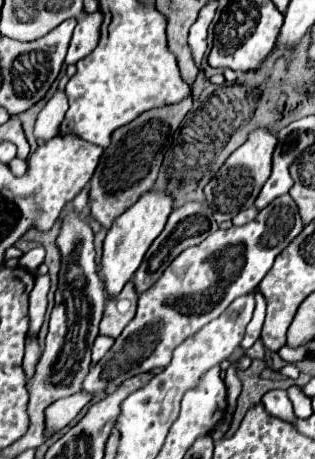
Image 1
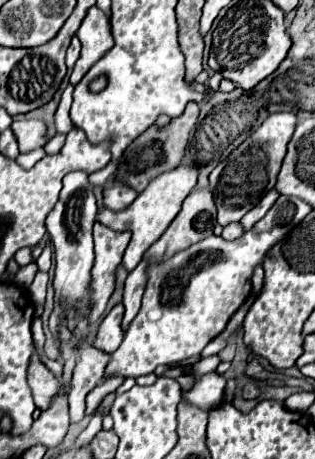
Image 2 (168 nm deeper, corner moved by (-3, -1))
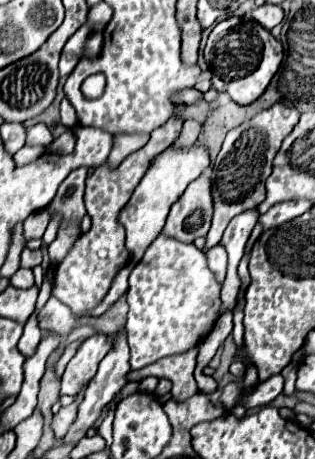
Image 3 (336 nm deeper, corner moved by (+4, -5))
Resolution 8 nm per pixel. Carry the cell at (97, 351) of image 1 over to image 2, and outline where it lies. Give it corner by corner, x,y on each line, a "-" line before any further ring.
85,347
83,351
79,351
71,379
71,391
69,391
71,423
77,423
85,417
85,397
103,379
107,363
109,363
109,355
99,353
99,349

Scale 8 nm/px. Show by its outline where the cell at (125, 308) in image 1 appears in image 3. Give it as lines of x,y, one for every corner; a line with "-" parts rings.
92,335
88,337
76,355
68,361
66,371
62,375
62,395
76,395
80,385
88,383
98,369
98,363
106,357
106,353
112,347
110,335

